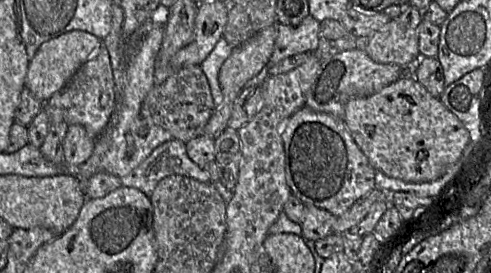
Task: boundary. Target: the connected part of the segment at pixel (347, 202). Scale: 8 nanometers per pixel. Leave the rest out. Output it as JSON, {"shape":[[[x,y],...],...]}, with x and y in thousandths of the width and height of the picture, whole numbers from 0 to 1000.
{"shape":[[[621,388],[591,429],[574,509],[580,546],[585,678],[593,714],[605,722],[621,755],[635,751],[690,795],[766,685],[764,619],[723,524],[697,429],[644,410]]]}

